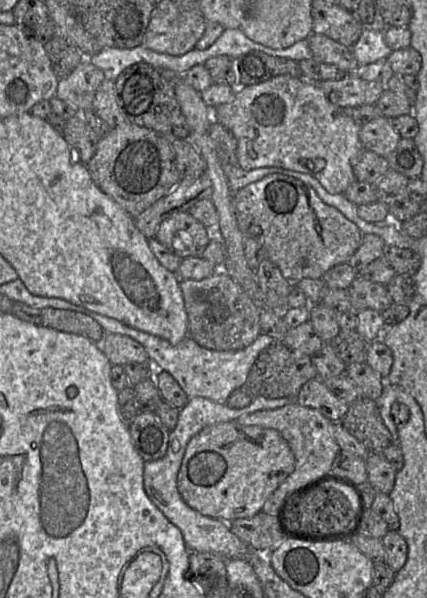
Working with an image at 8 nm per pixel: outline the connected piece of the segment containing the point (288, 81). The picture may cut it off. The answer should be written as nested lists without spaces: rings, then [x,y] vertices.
[[[278,76],[253,86],[240,86],[234,99],[212,110],[214,121],[226,127],[237,141],[237,165],[250,171],[277,167],[309,175],[333,195],[342,195],[356,180],[354,160],[364,150],[360,126],[346,115],[344,108],[332,104],[318,83],[291,76]]]

